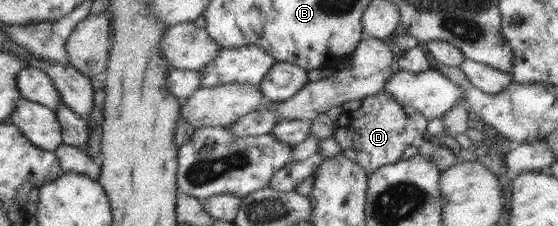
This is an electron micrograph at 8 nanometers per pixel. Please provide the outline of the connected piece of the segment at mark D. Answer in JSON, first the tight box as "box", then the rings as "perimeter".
{"box":[331,92,428,175],"perimeter":[[[378,92],[365,96],[361,101],[360,108],[351,112],[344,111],[331,125],[342,153],[345,157],[357,161],[367,171],[367,175],[377,167],[399,161],[408,146],[421,136],[427,136],[428,120],[413,106],[399,103],[391,93]]]}

